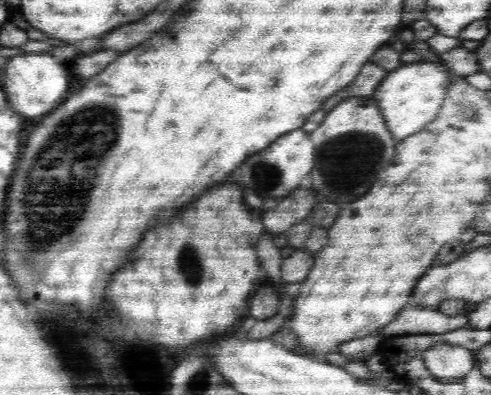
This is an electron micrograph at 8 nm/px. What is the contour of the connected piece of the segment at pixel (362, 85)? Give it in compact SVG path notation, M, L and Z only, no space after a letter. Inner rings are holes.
M376 63L364 64L360 74L348 86L336 92L336 94L330 96L330 100L324 102L324 110L326 112L332 110L340 100L372 95L388 73L384 68L376 65Z

